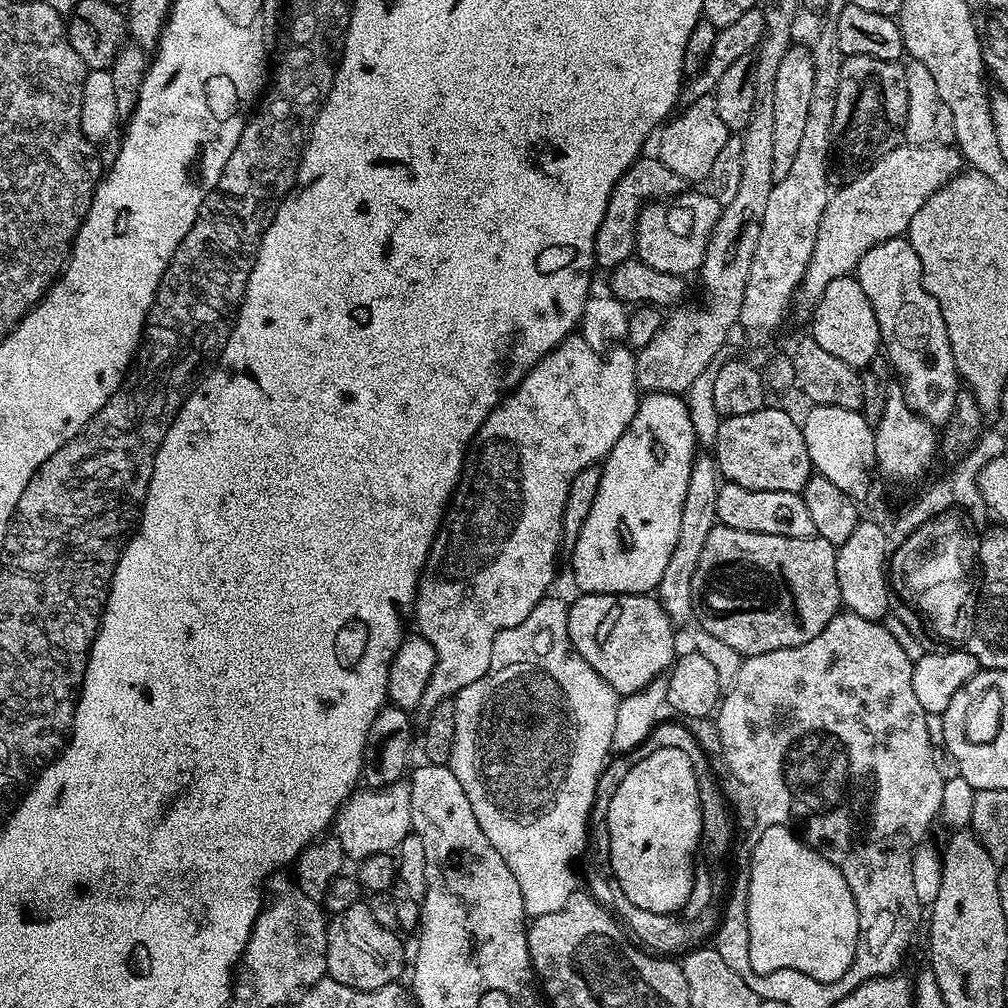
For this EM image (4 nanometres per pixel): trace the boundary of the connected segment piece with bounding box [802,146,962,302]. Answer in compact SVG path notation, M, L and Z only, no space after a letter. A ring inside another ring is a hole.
M901 146L890 150L890 154L875 160L855 178L849 179L845 188L837 192L835 189L829 195L802 285L803 292L810 294L811 301L819 300L834 278L855 273L856 263L863 258L866 250L887 240L903 237L914 214L922 210L925 202L946 181L961 171L962 157L955 147L908 147L912 148Z

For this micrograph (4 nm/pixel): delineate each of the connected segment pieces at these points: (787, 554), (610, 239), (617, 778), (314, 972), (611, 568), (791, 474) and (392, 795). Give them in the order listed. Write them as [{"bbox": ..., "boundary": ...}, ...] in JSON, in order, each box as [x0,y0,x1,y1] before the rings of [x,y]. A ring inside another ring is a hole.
[{"bbox":[692,523,841,658],"boundary":[[[717,523],[702,546],[702,558],[698,558],[698,570],[694,574],[692,606],[699,627],[726,642],[741,658],[766,654],[783,648],[797,648],[810,638],[818,638],[822,630],[841,611],[836,549],[825,538],[786,538],[778,534],[758,534],[746,530],[734,530]]]},{"bbox":[596,155,681,266],"boundary":[[[641,155],[639,160],[635,160],[625,170],[622,178],[618,178],[608,199],[604,221],[596,231],[596,256],[604,259],[608,266],[621,264],[633,255],[636,246],[636,220],[640,217],[640,209],[645,203],[653,198],[672,198],[681,191],[680,177],[675,176],[655,155],[648,155]]]},{"bbox":[590,723,730,835],"boundary":[[[657,723],[652,732],[641,742],[637,748],[631,748],[628,752],[621,752],[613,755],[605,764],[598,778],[598,786],[594,794],[594,802],[592,803],[592,814],[590,817],[590,832],[608,832],[608,811],[610,810],[610,802],[614,798],[614,790],[618,790],[618,786],[622,786],[622,778],[626,778],[626,774],[634,765],[642,758],[650,758],[650,754],[654,754],[654,750],[662,750],[663,748],[673,748],[674,750],[682,750],[682,754],[686,754],[686,758],[690,758],[692,769],[696,775],[696,781],[700,787],[700,809],[704,815],[704,833],[708,835],[713,829],[717,835],[729,835],[730,826],[730,805],[724,798],[723,792],[720,791],[717,773],[712,773],[712,764],[708,761],[706,753],[700,749],[700,744],[683,728],[680,724],[664,724]]]},{"bbox":[242,879,328,1005],"boundary":[[[291,879],[288,880],[277,882],[277,892],[273,894],[269,904],[267,901],[261,907],[252,927],[250,938],[244,947],[242,964],[243,967],[248,967],[248,972],[252,975],[252,992],[260,1004],[285,1003],[284,1005],[287,1005],[293,994],[299,993],[305,986],[310,986],[317,980],[325,979],[328,970],[326,966],[326,934],[328,929],[325,913],[317,901],[309,898]]]},{"bbox":[571,391,698,594],"boundary":[[[649,391],[639,401],[634,418],[626,426],[622,438],[614,442],[602,461],[594,506],[590,506],[590,514],[576,539],[576,547],[571,549],[572,568],[576,571],[576,584],[581,593],[648,594],[657,588],[666,570],[666,562],[670,562],[670,554],[674,554],[674,542],[678,542],[682,506],[686,502],[692,462],[697,455],[698,437],[688,417],[687,403],[670,392]]]},{"bbox":[714,406,814,493],"boundary":[[[771,406],[759,408],[754,414],[732,414],[729,420],[721,419],[720,428],[716,432],[714,451],[716,451],[715,467],[725,481],[743,488],[753,488],[759,492],[803,493],[809,477],[814,472],[801,425],[797,421],[796,424],[792,421],[790,413]]]},{"bbox":[334,782,412,862],"boundary":[[[408,782],[388,784],[379,790],[353,791],[340,805],[334,821],[334,835],[345,857],[359,862],[371,856],[392,854],[412,832],[412,786]]]}]

